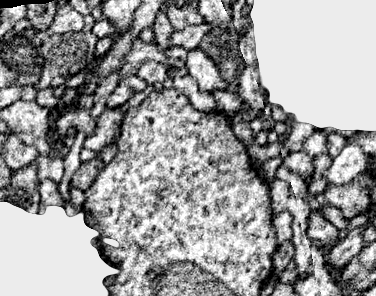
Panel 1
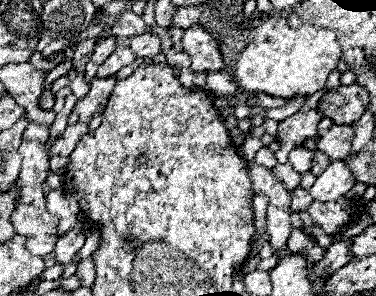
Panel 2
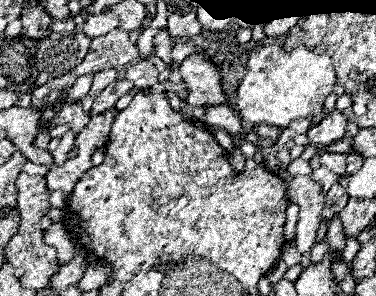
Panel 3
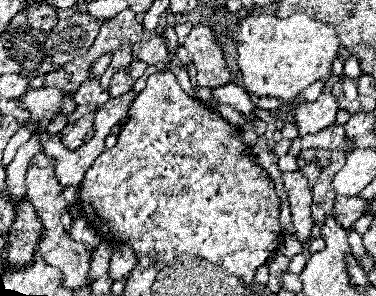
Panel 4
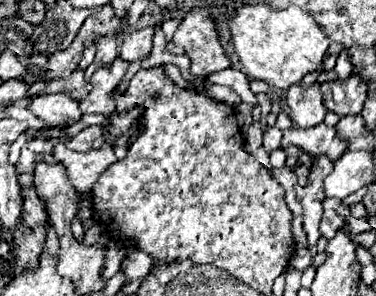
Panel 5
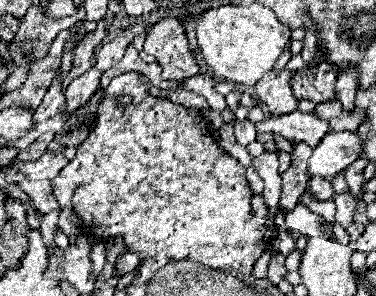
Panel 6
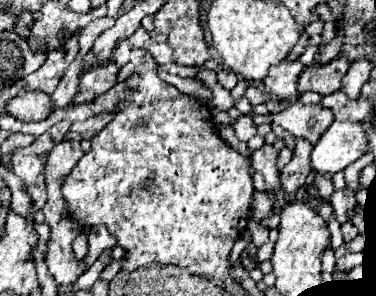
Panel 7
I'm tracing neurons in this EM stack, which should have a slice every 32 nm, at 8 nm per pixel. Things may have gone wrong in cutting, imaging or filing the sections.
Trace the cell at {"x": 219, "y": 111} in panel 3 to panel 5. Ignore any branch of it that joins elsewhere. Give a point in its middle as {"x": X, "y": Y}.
{"x": 237, "y": 80}

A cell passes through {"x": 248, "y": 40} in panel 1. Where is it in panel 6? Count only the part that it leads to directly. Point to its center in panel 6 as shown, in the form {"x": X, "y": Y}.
{"x": 240, "y": 44}

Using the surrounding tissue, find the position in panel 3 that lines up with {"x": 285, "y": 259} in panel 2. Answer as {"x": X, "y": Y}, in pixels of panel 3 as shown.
{"x": 308, "y": 268}

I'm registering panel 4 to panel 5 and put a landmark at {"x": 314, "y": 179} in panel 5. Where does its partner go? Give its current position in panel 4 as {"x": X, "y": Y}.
{"x": 325, "y": 177}

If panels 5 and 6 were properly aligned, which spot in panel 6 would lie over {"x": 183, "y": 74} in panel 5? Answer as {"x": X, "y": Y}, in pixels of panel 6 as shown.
{"x": 153, "y": 80}

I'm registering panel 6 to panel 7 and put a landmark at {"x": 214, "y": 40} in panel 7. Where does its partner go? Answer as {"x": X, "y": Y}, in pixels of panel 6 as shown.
{"x": 205, "y": 53}

